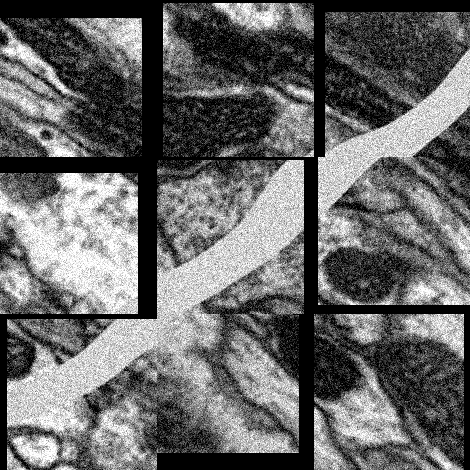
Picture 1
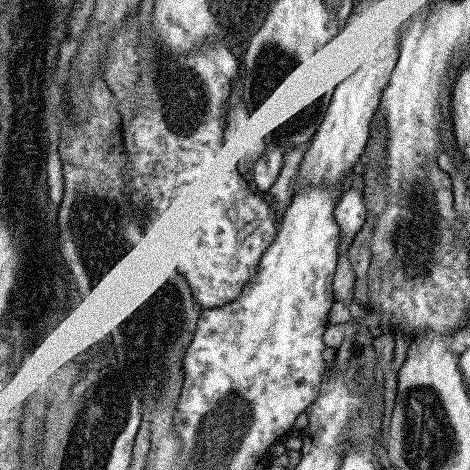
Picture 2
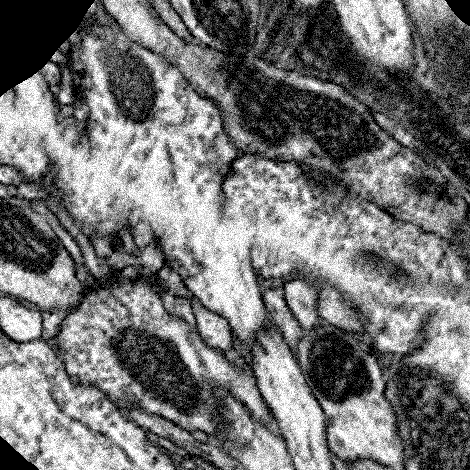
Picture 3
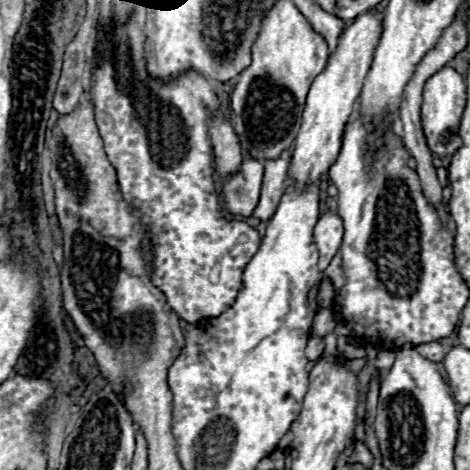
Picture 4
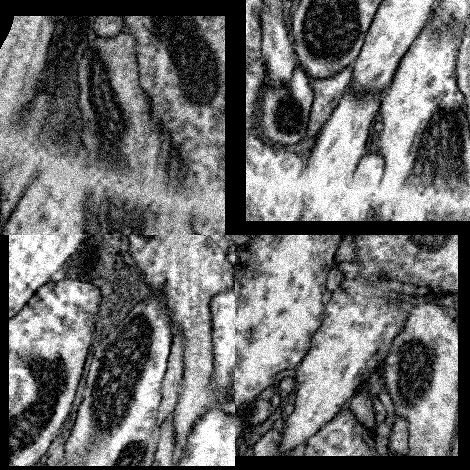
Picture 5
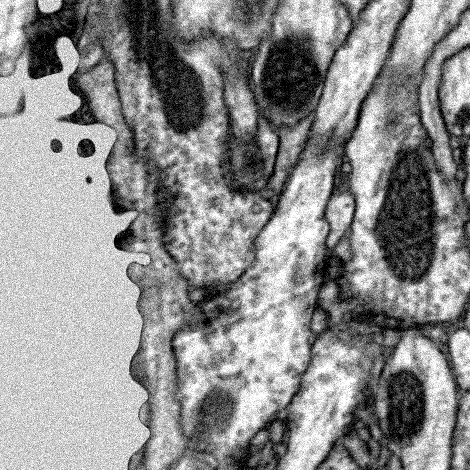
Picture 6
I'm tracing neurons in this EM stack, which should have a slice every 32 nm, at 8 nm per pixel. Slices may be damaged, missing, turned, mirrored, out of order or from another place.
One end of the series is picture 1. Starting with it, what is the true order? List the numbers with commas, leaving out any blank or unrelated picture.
1, 2, 3, 4, 6, 5

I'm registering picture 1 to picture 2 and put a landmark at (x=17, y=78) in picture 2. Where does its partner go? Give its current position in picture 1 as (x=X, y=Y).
(x=438, y=146)

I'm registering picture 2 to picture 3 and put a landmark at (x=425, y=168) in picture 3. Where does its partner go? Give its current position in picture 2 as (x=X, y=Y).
(x=62, y=131)

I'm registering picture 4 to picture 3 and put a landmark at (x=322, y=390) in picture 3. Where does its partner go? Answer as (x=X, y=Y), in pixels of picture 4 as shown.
(x=292, y=112)

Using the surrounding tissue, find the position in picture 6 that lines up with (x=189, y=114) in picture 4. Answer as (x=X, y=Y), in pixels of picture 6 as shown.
(x=208, y=81)

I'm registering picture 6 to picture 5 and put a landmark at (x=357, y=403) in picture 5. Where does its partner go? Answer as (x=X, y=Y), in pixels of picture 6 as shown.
(x=350, y=440)

